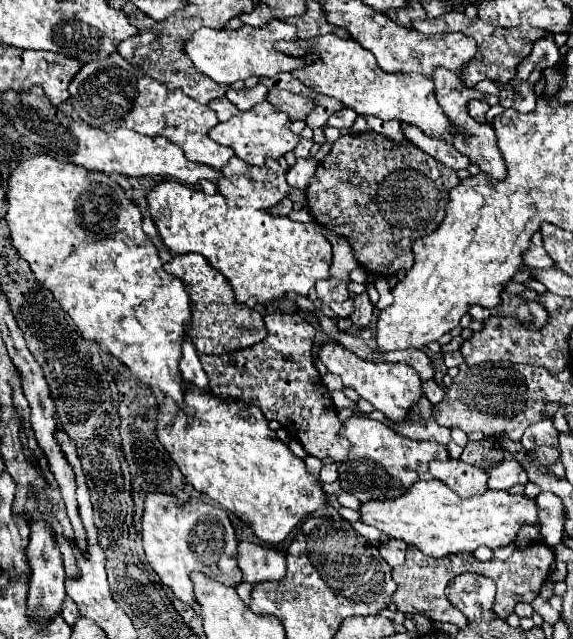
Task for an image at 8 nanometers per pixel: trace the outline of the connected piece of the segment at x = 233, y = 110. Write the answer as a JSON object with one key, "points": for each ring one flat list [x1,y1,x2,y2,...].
{"points":[[227,97,213,99,213,101,209,101,207,105,217,113,219,121,229,121,229,119,231,119,231,117,235,117,237,113,241,113,241,111,237,109,237,105,235,105,235,103,231,103]]}

